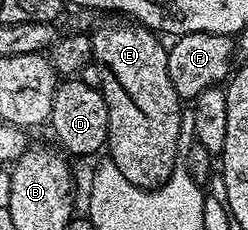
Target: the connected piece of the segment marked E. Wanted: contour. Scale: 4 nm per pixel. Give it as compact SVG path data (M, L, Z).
M122 22L126 24L106 24L103 28L95 27L90 36L90 50L92 53L93 63L98 65L100 70L100 78L102 79L102 87L100 89L102 97L106 100L108 106L108 156L114 161L115 166L120 170L120 174L124 174L124 178L128 178L128 182L132 182L132 186L140 186L141 188L160 188L165 184L168 177L176 171L180 164L180 145L178 139L182 133L182 121L184 113L183 101L176 94L176 90L172 86L172 78L168 78L168 48L164 43L161 44L159 37L155 35L151 29L142 27L137 22Z

